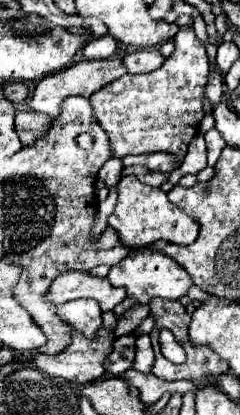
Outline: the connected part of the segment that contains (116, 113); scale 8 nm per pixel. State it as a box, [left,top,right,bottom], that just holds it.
[90,28,208,158]

